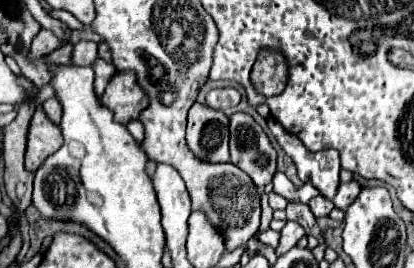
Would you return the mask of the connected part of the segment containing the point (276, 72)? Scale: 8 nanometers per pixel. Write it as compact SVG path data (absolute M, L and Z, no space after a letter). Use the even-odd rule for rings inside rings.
M262 48L258 54L258 60L252 68L252 84L254 88L264 96L274 96L284 90L288 80L272 80L272 78L284 78L288 72L286 58L270 48Z

